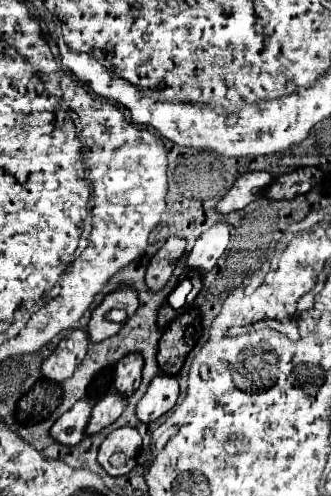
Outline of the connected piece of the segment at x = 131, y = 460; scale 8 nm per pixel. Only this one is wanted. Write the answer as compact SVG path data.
M120 427L104 439L100 453L98 453L98 463L112 477L126 475L136 465L140 447L142 447L142 437L138 429Z

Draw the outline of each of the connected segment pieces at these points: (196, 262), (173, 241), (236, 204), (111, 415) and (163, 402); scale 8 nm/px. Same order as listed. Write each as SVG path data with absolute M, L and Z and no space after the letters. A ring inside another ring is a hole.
M216 223L196 241L196 245L186 257L186 267L196 269L198 273L208 273L210 269L216 267L216 261L224 255L228 247L228 239L230 239L228 225Z
M170 237L162 249L150 259L146 271L146 287L150 291L160 291L170 281L170 275L176 267L176 261L182 257L186 249L186 241L180 237Z
M254 171L254 173L240 175L236 179L236 183L232 185L232 189L218 201L216 211L222 213L222 215L228 215L232 211L244 209L248 203L252 203L264 191L264 187L270 181L272 181L272 175L268 175L264 171Z
M108 393L106 397L102 397L94 407L92 407L92 417L88 421L88 429L86 435L94 435L100 433L104 427L112 425L124 411L126 407L126 397L120 397L118 393Z
M158 373L158 377L152 379L148 391L136 405L136 417L148 425L158 417L162 417L164 413L168 413L176 405L176 399L178 399L178 379Z

